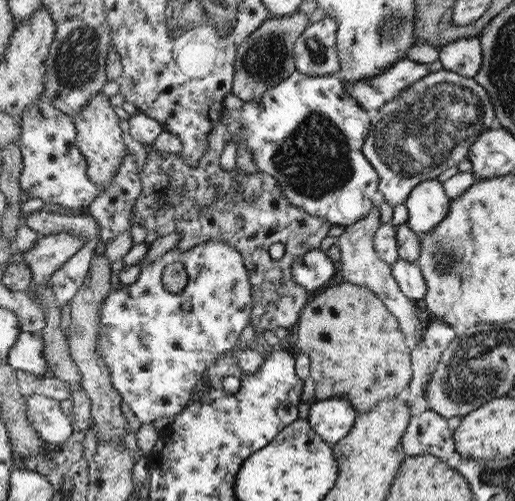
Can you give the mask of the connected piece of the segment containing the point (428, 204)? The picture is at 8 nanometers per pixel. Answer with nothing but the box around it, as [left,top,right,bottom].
[405,178,450,237]

